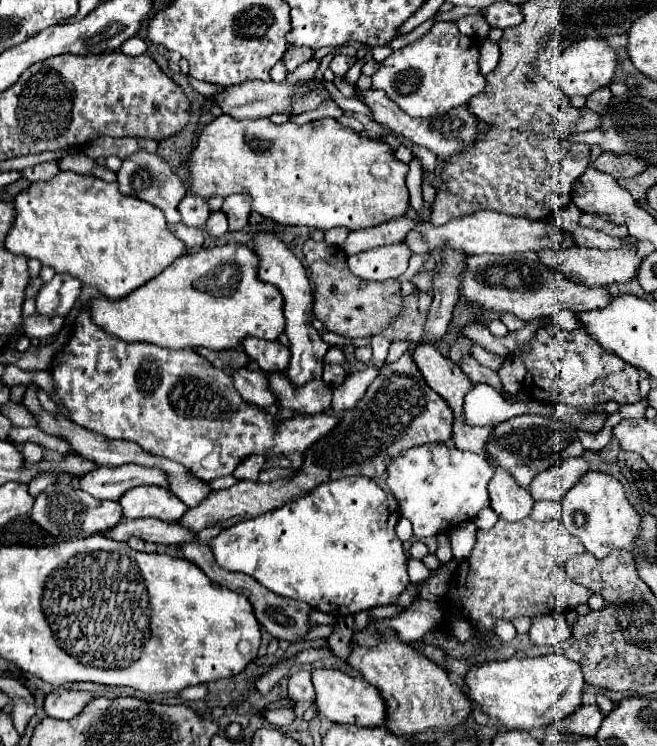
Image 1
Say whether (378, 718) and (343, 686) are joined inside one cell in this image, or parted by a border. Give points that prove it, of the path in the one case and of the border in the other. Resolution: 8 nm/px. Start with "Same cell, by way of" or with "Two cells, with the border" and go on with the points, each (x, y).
Same cell, by way of (342, 694)

